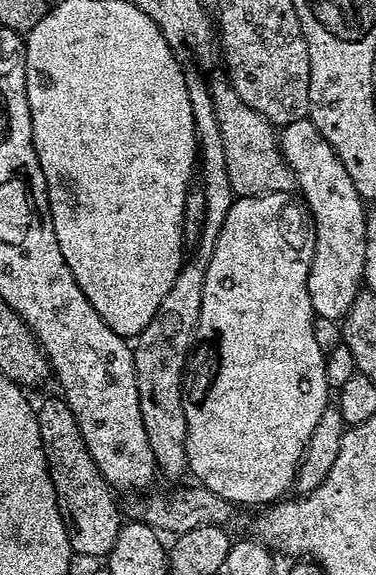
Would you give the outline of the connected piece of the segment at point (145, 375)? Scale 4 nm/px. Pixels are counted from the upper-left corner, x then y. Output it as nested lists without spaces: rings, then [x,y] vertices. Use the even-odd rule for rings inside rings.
[[[189,70],[185,71],[186,75],[186,87],[188,88],[188,100],[192,100],[192,120],[194,121],[194,131],[198,137],[198,158],[200,159],[200,185],[204,192],[204,205],[206,205],[207,213],[204,216],[204,224],[202,225],[202,235],[198,241],[198,245],[193,247],[192,253],[194,254],[185,259],[180,268],[180,272],[176,276],[176,280],[172,280],[172,288],[168,288],[168,296],[164,296],[164,300],[160,300],[160,308],[156,308],[156,316],[152,316],[152,320],[148,324],[148,328],[144,328],[144,332],[138,335],[136,341],[133,343],[132,349],[134,352],[134,363],[136,364],[136,388],[140,392],[140,416],[144,420],[144,432],[148,432],[148,444],[152,448],[152,456],[154,457],[154,464],[159,475],[162,474],[167,478],[168,481],[174,482],[177,478],[187,477],[188,467],[186,464],[186,417],[184,416],[184,408],[186,403],[184,401],[184,386],[182,390],[182,373],[186,370],[186,357],[190,354],[190,345],[196,342],[196,331],[198,328],[198,321],[200,320],[200,304],[204,300],[204,276],[208,272],[208,264],[212,260],[212,252],[216,248],[216,240],[220,236],[220,228],[224,228],[224,220],[228,216],[228,208],[232,208],[234,199],[236,197],[234,189],[228,184],[228,164],[224,160],[224,140],[220,137],[220,124],[216,120],[216,108],[214,107],[214,101],[210,95],[210,82],[208,78],[205,78],[201,74],[203,71]]]

